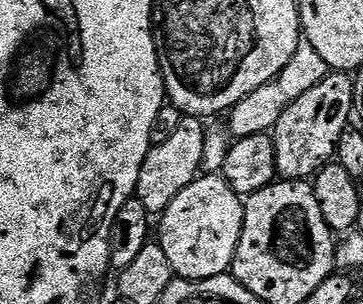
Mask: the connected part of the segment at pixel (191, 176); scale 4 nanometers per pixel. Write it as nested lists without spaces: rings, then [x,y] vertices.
[[[197,116],[182,117],[179,128],[175,128],[175,132],[171,132],[171,136],[163,140],[163,144],[150,146],[149,154],[141,165],[135,191],[136,198],[140,200],[150,216],[164,214],[171,200],[175,200],[175,196],[179,196],[183,188],[187,188],[199,177],[202,171],[201,160],[207,131],[205,126],[201,127],[201,122],[202,119]]]

